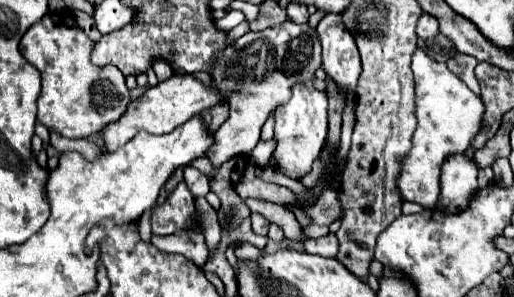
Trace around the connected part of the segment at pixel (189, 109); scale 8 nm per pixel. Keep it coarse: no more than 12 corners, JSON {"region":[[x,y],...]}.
{"region":[[173,74],[99,132],[113,152],[217,104],[217,88]]}

